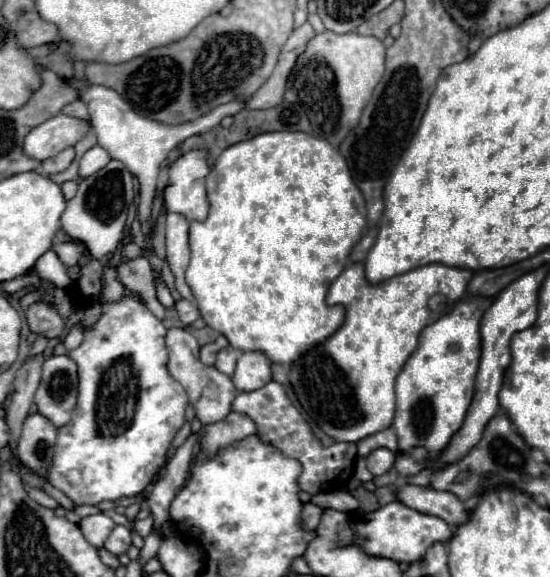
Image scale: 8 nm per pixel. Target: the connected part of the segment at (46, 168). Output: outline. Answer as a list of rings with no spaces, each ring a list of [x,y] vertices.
[[[66,148],[58,156],[54,156],[50,160],[44,160],[42,162],[42,172],[48,174],[48,176],[64,172],[72,164],[72,160],[74,160],[74,148]]]

